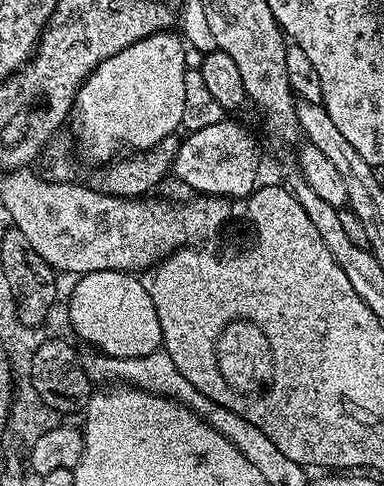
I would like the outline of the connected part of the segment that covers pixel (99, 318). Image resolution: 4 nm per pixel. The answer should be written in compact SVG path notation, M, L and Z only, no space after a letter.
M120 270L100 271L83 274L74 291L68 297L68 321L72 329L85 341L92 345L93 350L108 353L112 357L137 357L138 355L150 355L161 348L164 336L162 327L158 323L158 311L154 307L154 299L151 290L144 286L133 274Z

